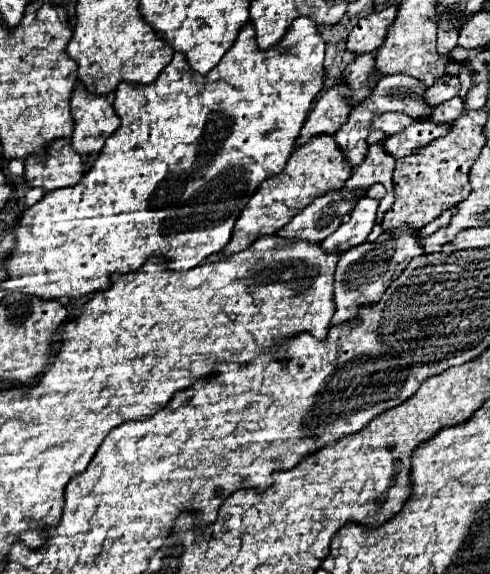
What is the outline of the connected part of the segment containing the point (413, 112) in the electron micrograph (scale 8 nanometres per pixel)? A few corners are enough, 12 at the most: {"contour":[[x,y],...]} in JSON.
{"contour":[[384,75],[336,131],[352,167],[368,153],[370,121],[386,111],[430,117],[426,87]]}

